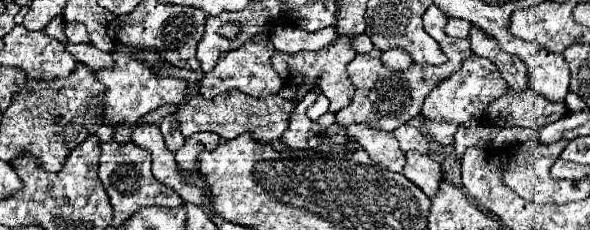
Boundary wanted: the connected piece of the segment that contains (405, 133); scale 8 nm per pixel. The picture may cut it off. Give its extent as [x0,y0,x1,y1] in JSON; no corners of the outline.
[394,125,430,155]

